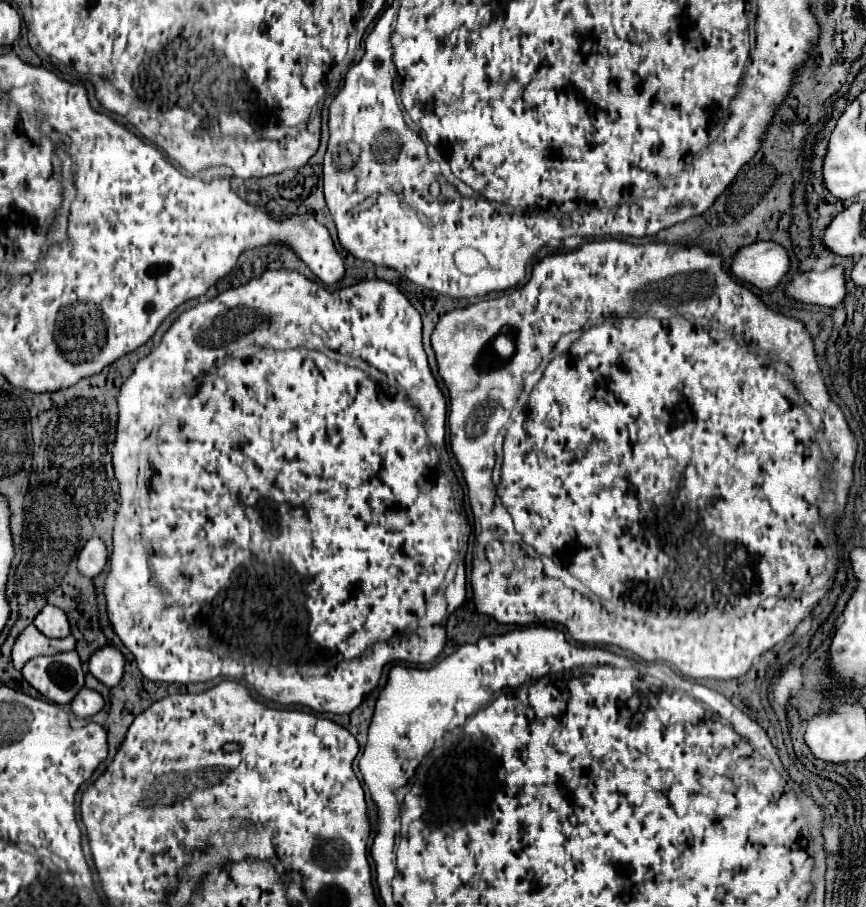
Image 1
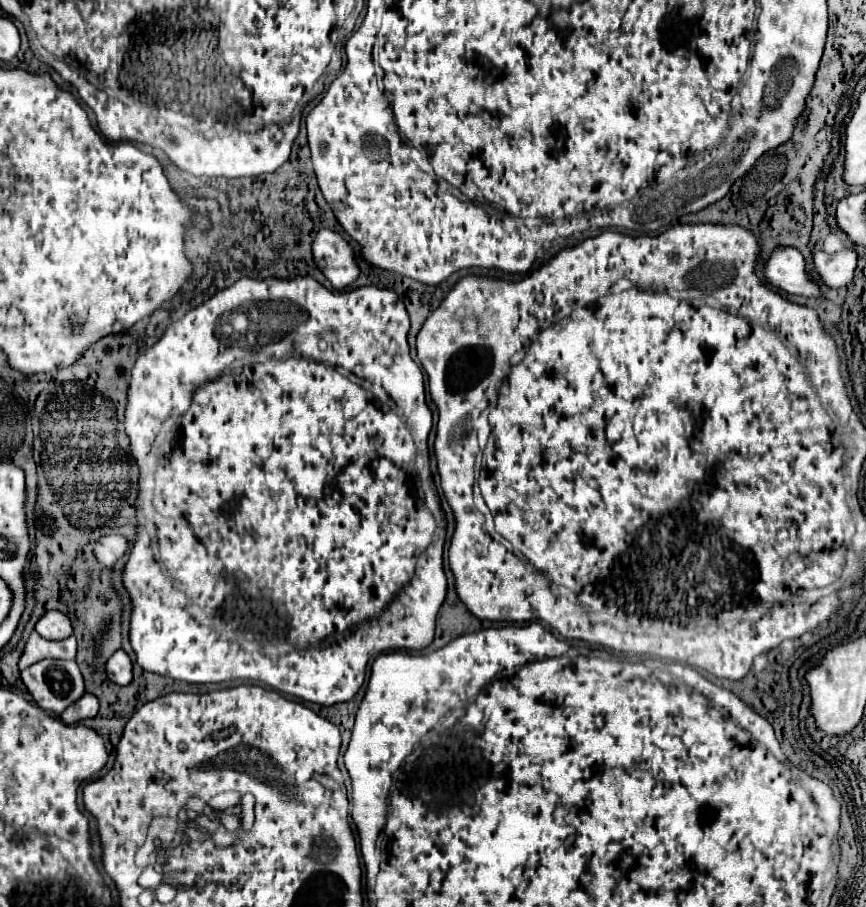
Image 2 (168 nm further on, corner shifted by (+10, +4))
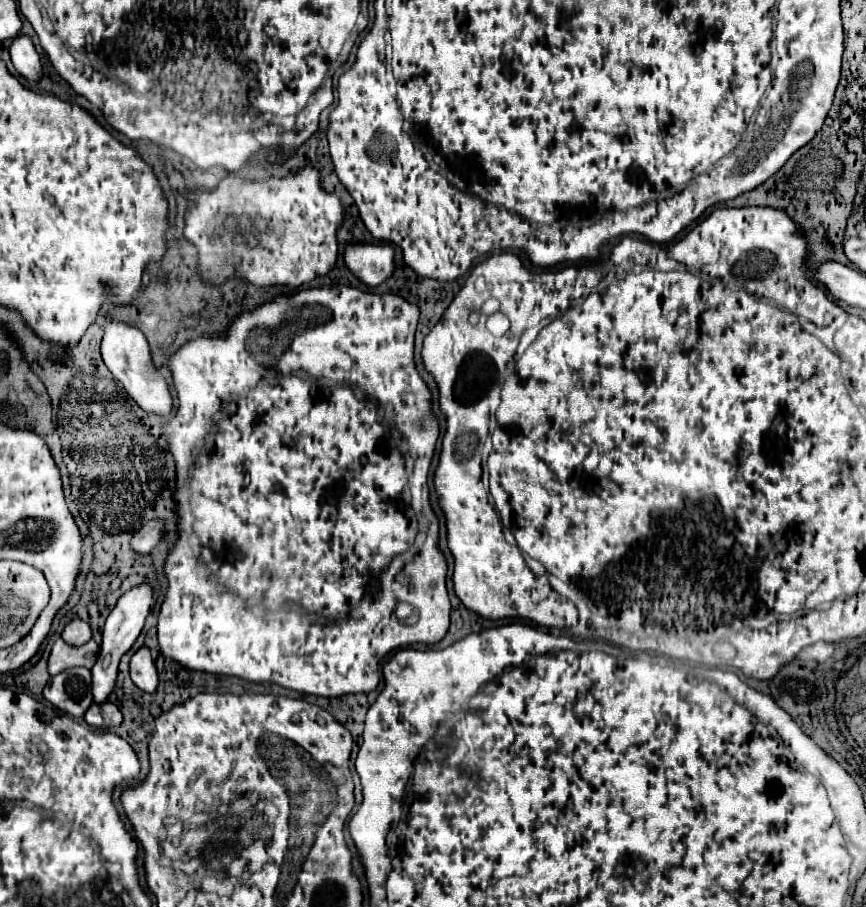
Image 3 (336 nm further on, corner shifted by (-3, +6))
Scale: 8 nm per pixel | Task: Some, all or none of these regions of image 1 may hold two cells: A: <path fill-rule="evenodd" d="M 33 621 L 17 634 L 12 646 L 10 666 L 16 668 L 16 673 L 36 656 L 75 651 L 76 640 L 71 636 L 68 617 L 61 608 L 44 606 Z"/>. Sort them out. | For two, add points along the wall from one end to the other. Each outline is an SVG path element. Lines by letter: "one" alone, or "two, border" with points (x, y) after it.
A: two, border (33, 623), (34, 626), (48, 637), (70, 635)

